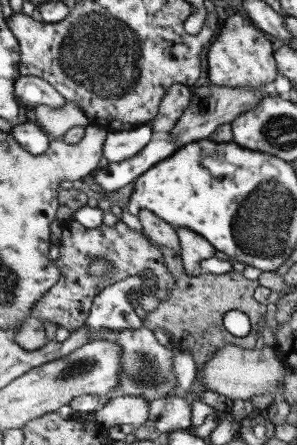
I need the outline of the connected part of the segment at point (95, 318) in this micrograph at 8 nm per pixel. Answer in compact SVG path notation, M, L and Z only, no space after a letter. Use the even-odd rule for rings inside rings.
M139 276L123 278L111 286L105 286L92 300L84 326L91 334L99 330L135 330L141 328L141 319L135 315L132 307L125 299L128 292L135 292L141 288L143 280Z

